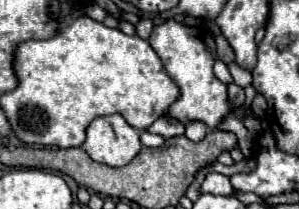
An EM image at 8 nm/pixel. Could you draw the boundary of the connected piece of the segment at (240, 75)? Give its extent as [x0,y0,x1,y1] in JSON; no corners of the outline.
[229,63,251,87]

